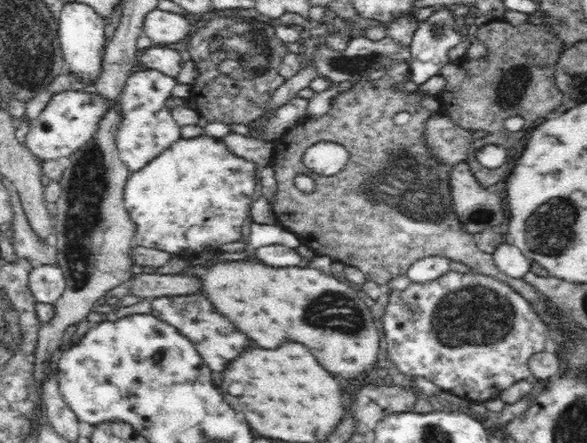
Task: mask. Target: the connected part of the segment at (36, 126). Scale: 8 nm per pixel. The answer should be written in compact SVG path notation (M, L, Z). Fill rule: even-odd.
M69 89L54 92L37 118L30 122L24 144L37 160L70 156L99 132L99 122L103 120L107 110L107 100L95 90Z

